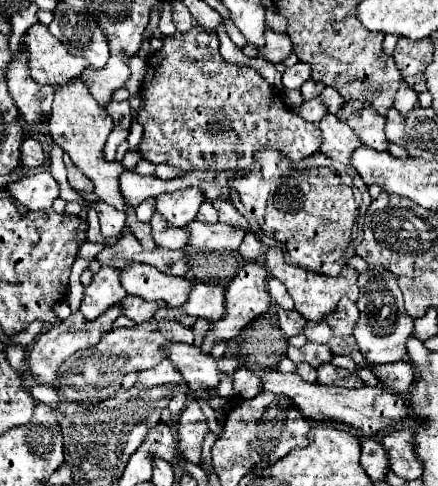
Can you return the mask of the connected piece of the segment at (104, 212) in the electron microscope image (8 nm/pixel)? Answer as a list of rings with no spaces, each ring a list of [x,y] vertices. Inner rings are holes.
[[[98,200],[98,202],[92,202],[90,206],[84,206],[84,208],[94,208],[98,218],[100,218],[100,226],[102,226],[102,236],[104,238],[112,238],[112,236],[120,236],[122,234],[122,228],[126,224],[126,212],[122,210],[116,210],[114,206],[108,206],[106,202]]]

